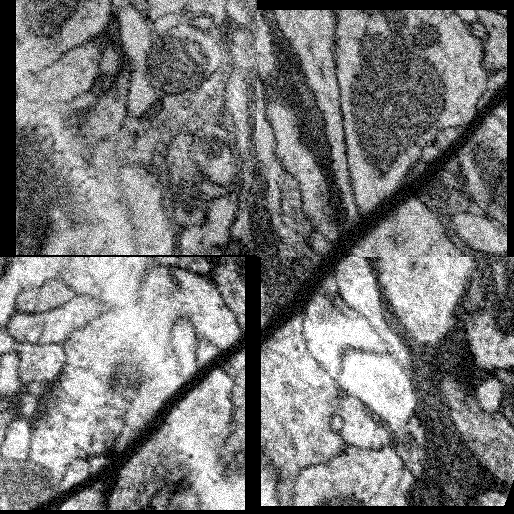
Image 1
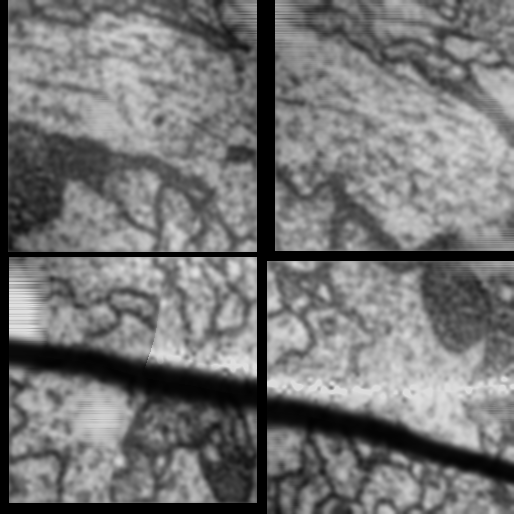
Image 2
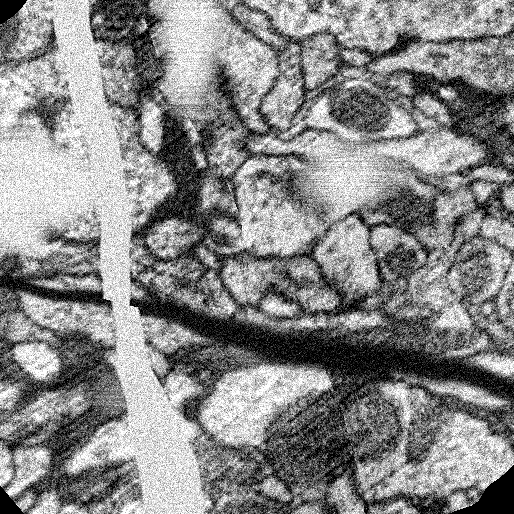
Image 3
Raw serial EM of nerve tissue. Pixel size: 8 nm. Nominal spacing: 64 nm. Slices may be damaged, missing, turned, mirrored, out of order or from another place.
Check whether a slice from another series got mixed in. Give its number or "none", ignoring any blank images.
2

